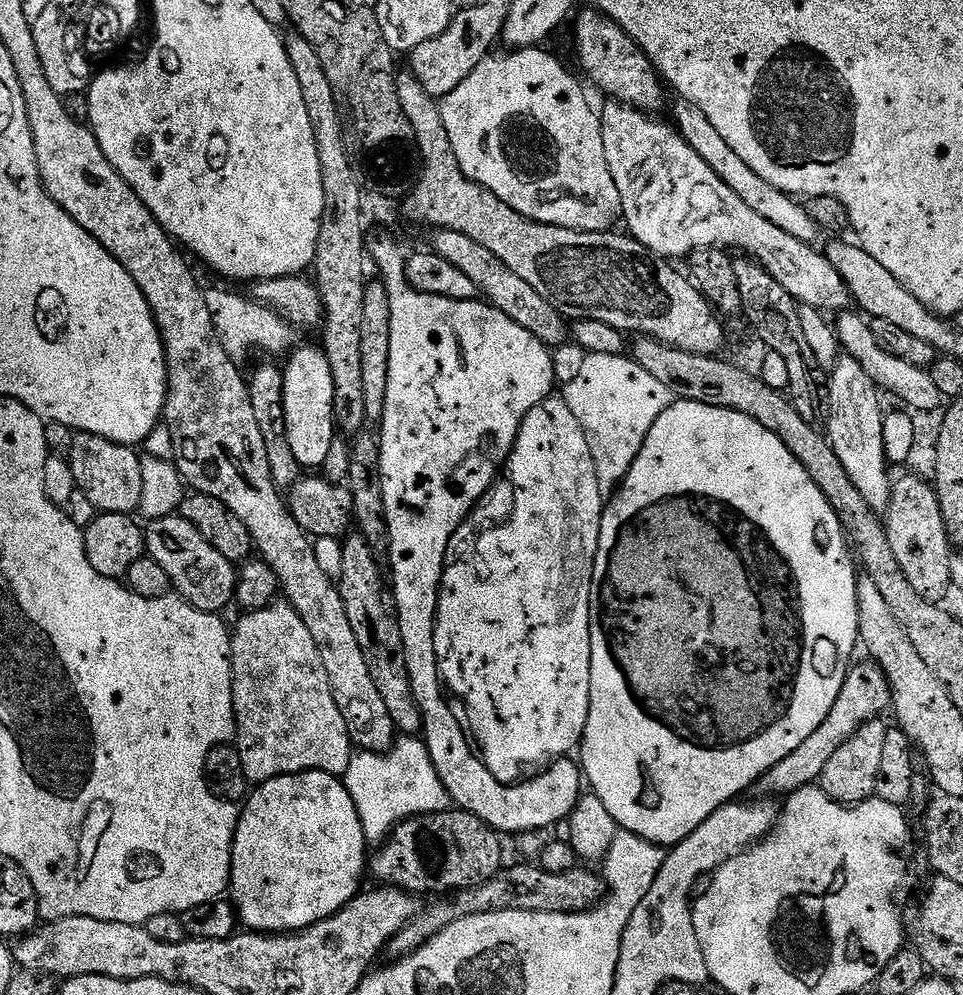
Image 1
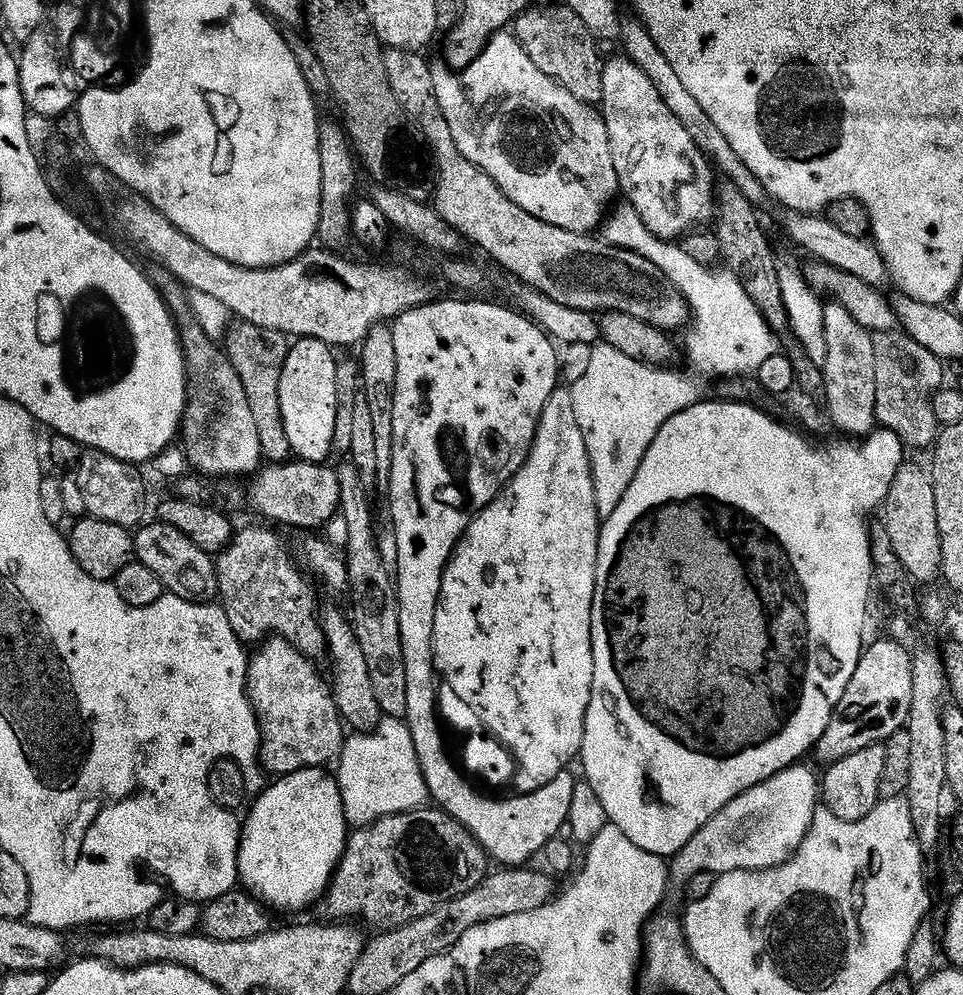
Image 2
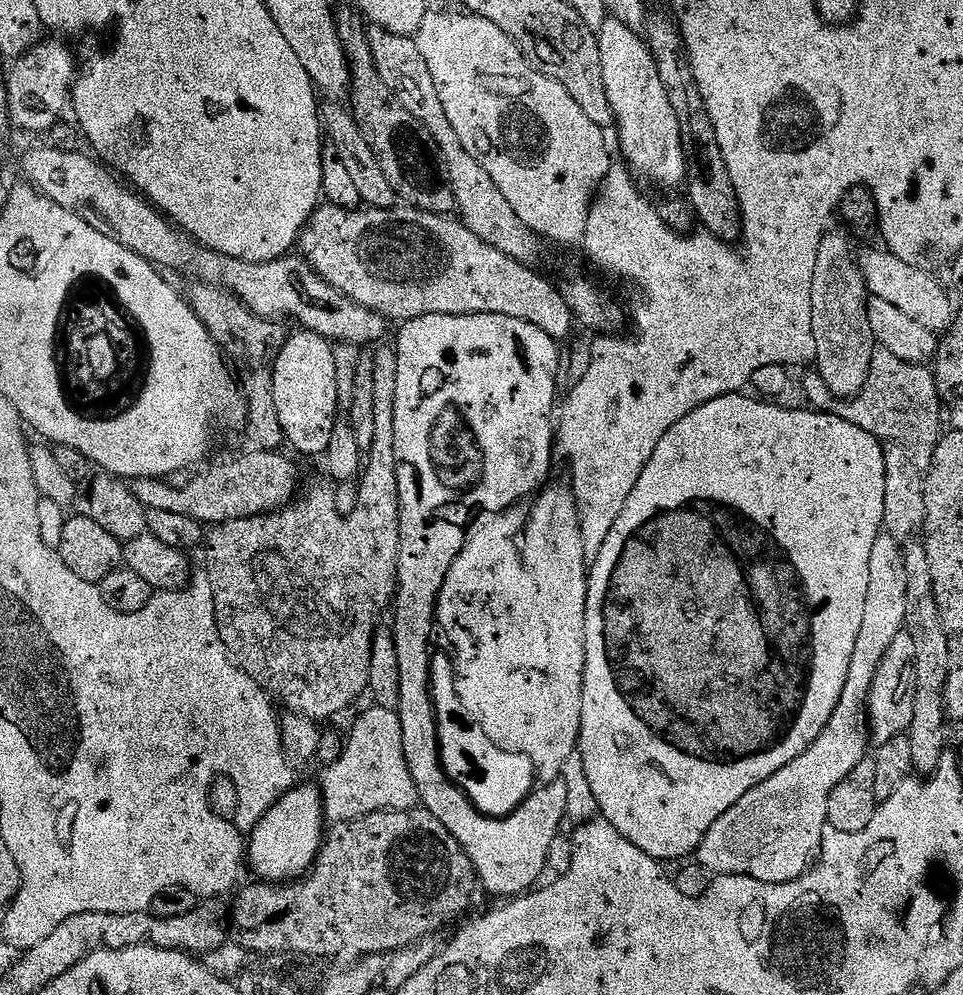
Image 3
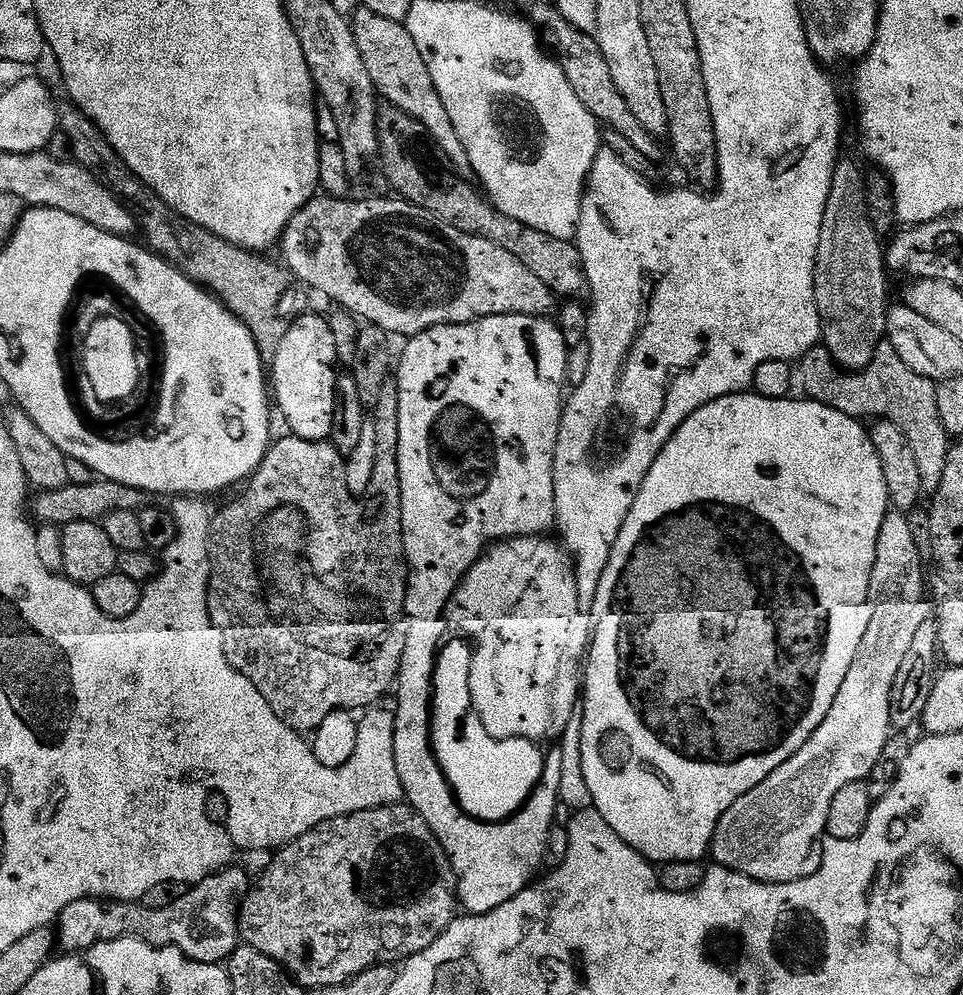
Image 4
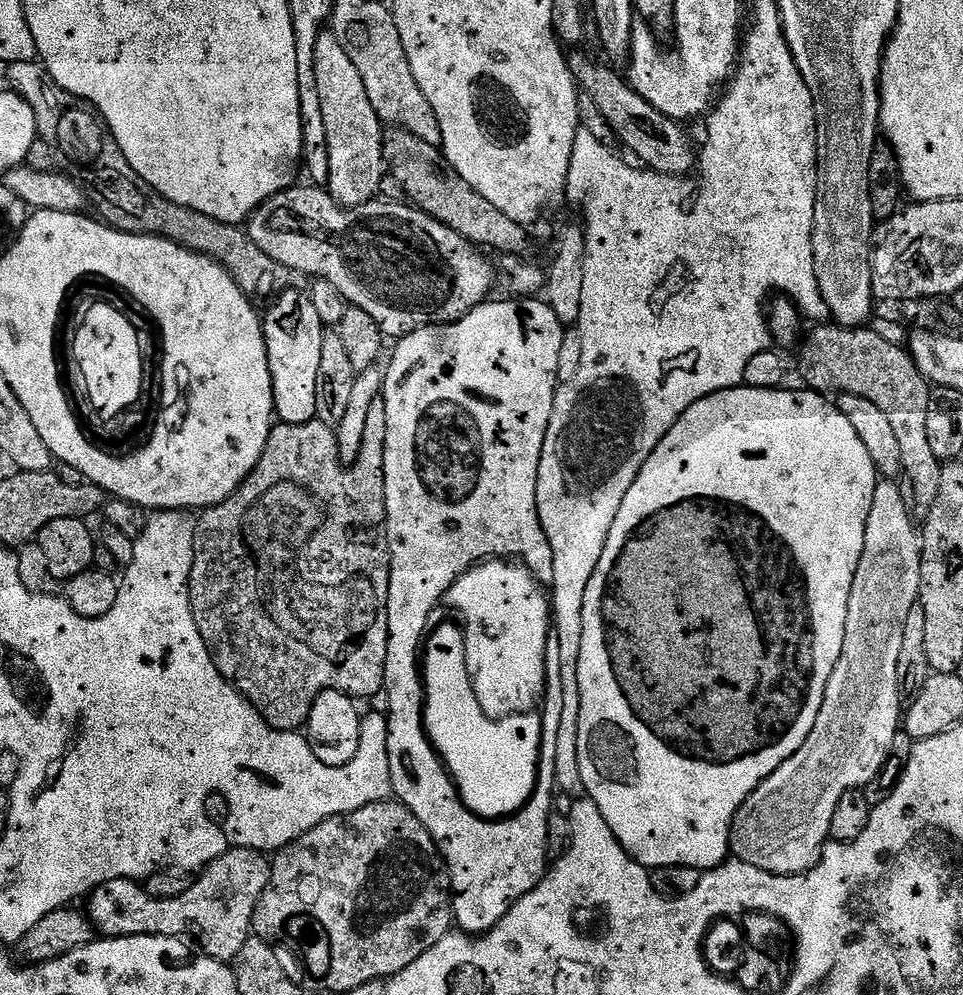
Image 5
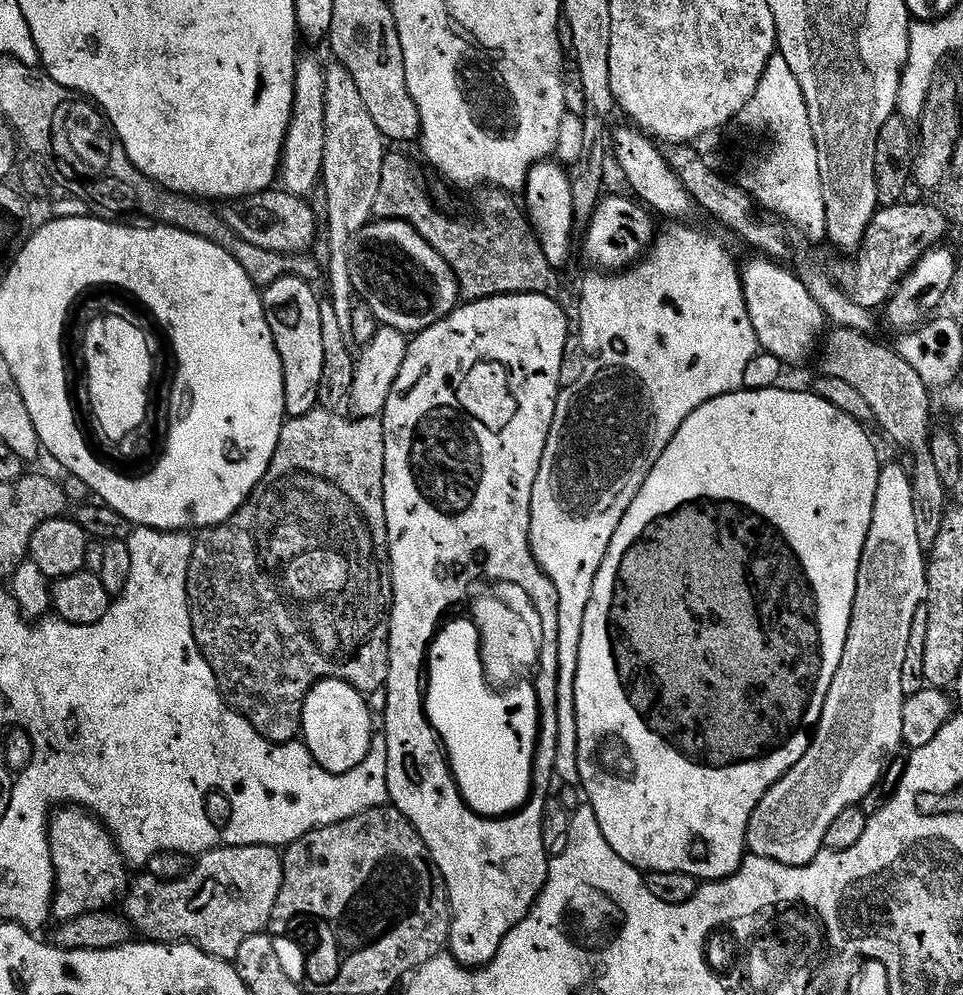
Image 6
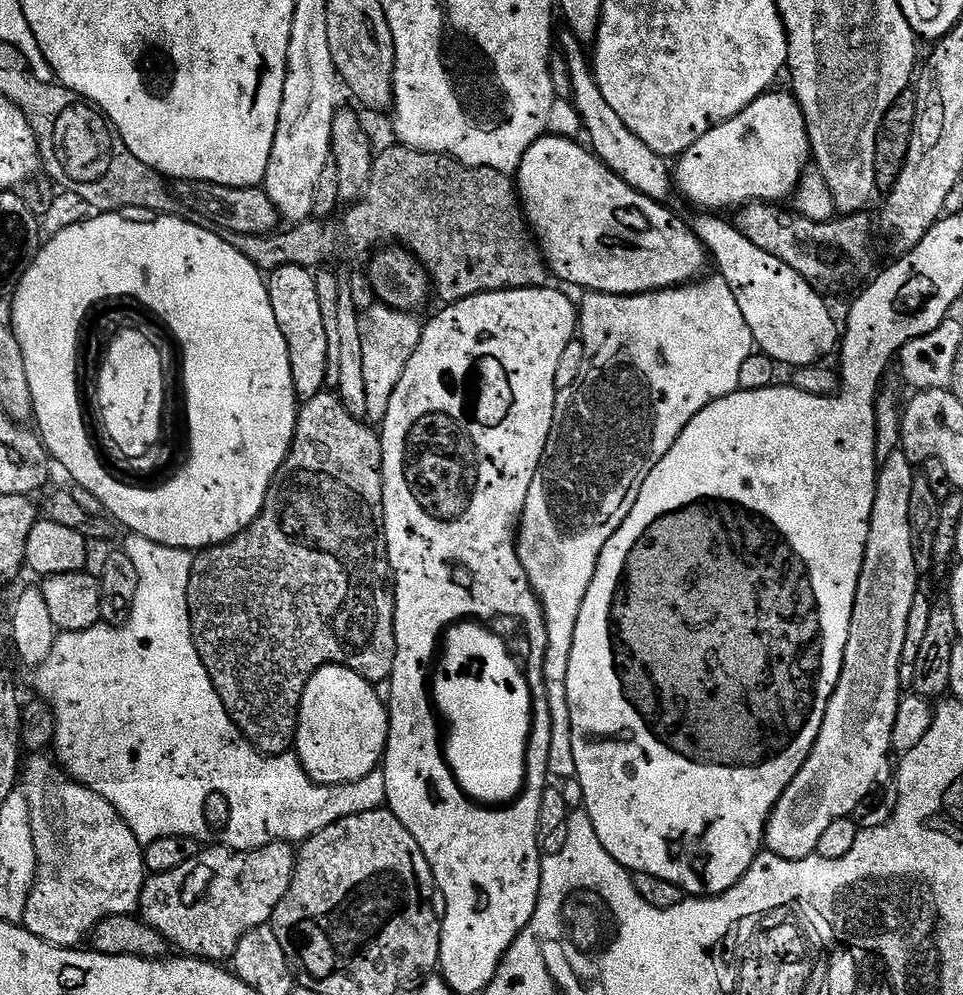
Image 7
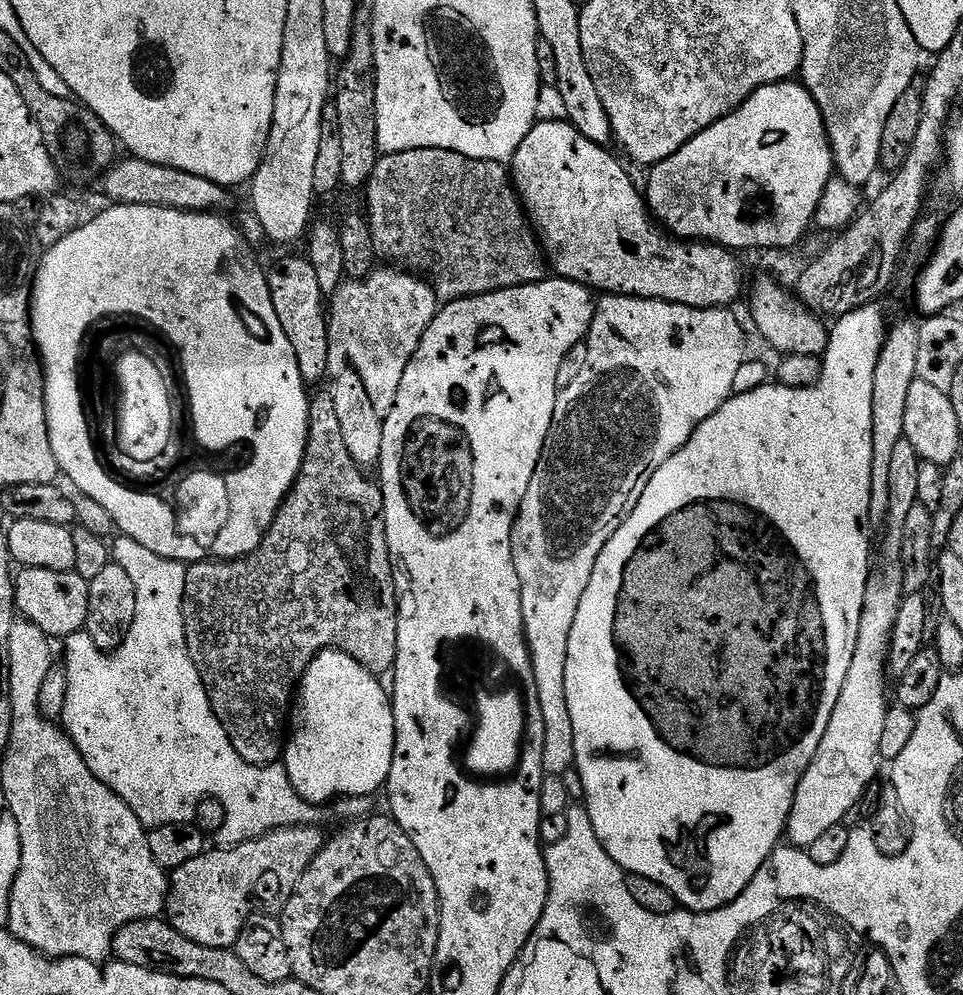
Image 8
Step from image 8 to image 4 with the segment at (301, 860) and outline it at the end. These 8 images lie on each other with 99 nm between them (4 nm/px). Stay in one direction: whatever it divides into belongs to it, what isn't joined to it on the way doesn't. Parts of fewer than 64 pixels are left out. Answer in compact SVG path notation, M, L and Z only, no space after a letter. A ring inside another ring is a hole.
M229 866L223 872L206 878L200 884L188 891L185 897L166 909L148 909L143 902L131 900L106 900L103 898L89 898L72 902L62 910L58 918L58 944L65 953L75 954L89 952L94 946L114 942L122 938L135 936L152 944L156 948L179 948L190 960L197 960L203 964L223 965L230 959L241 943L240 938L240 908L244 904L250 891L250 880L242 869Z

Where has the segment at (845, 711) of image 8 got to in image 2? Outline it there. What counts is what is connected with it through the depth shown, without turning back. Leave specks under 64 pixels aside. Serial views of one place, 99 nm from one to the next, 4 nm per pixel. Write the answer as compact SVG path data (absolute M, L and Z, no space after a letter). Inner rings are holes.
M801 762L774 774L774 778L746 790L722 810L718 810L718 814L714 814L714 818L710 818L710 822L706 822L706 826L702 826L702 830L698 830L698 834L694 834L694 838L682 846L679 854L671 857L671 883L687 886L696 874L707 871L718 877L725 872L764 872L767 868L781 868L802 846L822 796L821 781L806 765Z

